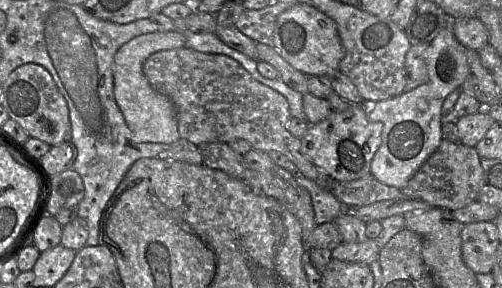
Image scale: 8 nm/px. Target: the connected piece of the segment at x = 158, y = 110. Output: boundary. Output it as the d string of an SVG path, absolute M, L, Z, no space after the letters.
M153 32L135 37L122 45L114 56L114 96L125 122L137 143L172 144L180 139L172 101L155 91L143 73L143 64L153 53L185 46L182 32Z

